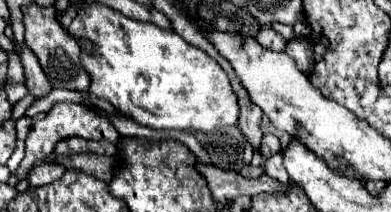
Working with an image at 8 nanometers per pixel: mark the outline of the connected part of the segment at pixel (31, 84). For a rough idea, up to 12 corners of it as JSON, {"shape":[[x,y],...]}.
{"shape":[[22,47],[24,85],[34,99],[42,99],[52,85],[32,51]]}

